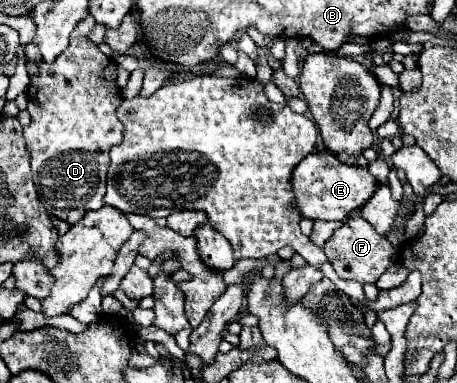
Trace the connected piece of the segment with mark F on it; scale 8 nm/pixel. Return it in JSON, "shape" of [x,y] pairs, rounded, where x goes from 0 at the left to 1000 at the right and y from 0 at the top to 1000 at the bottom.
{"shape":[[[768,567],[746,598],[729,608],[729,619],[711,634],[707,655],[746,728],[768,728],[790,744],[825,739],[825,728],[847,708],[847,697],[869,676],[869,650],[794,567]]]}

